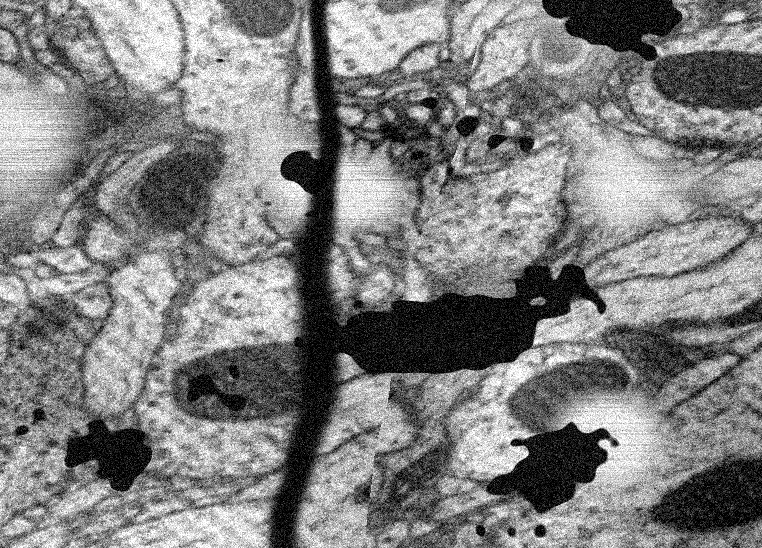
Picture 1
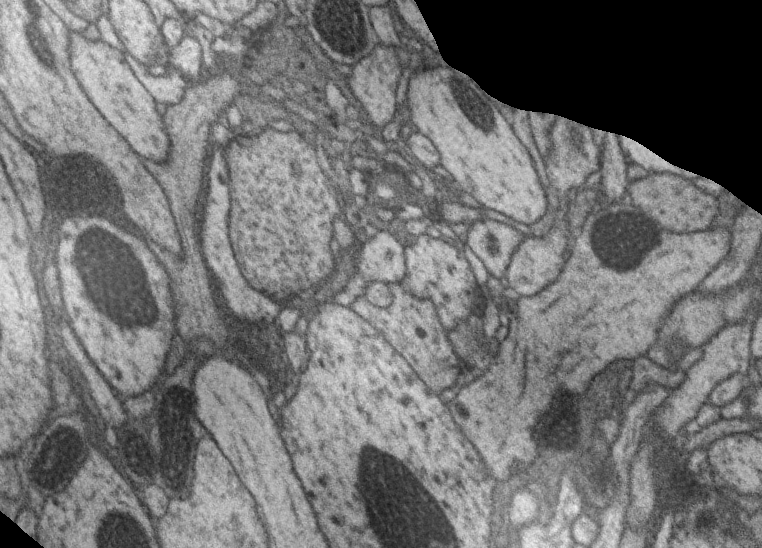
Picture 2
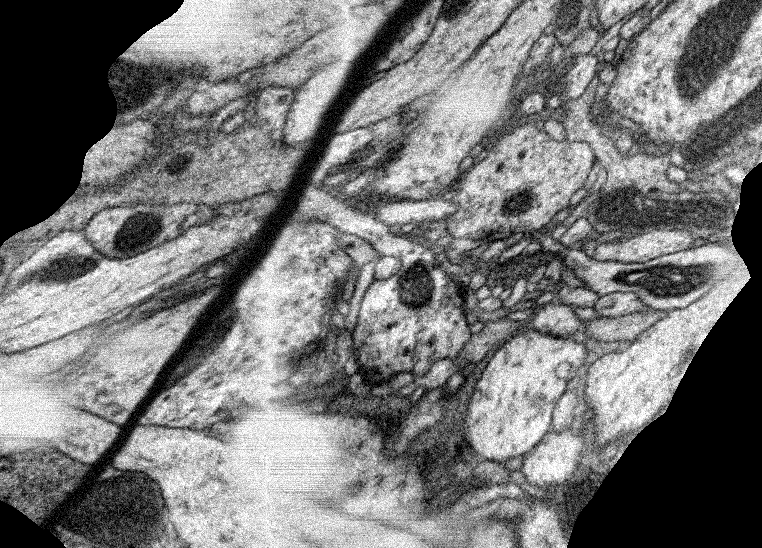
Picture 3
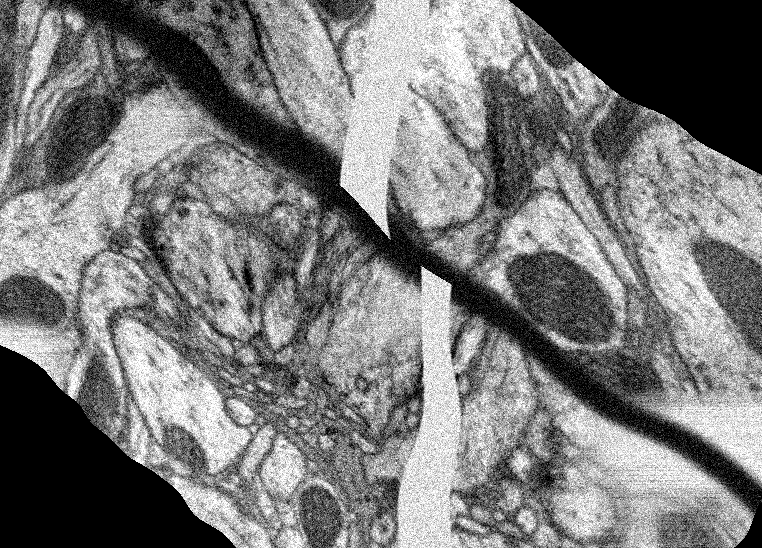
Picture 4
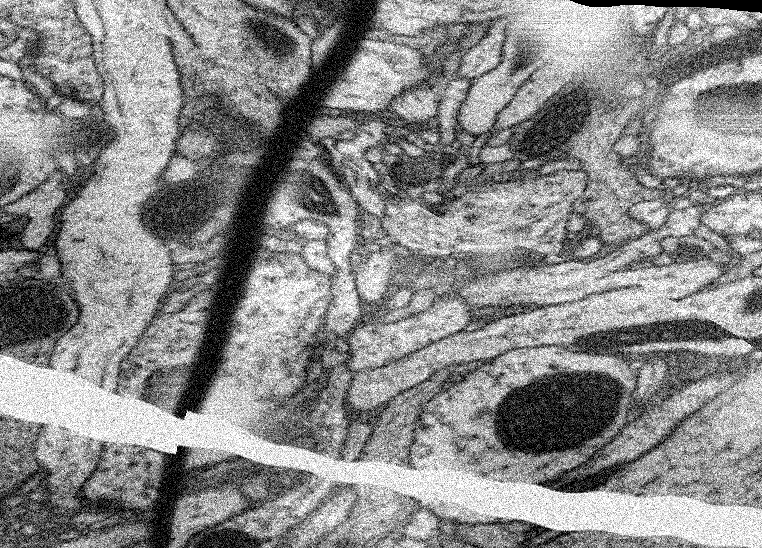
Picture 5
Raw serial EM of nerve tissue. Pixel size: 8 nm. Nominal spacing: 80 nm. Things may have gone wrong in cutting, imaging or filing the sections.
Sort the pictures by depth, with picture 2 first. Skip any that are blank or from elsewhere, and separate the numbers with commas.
2, 4, 1, 5, 3

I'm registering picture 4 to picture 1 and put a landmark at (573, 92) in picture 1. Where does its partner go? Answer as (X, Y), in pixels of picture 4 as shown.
(353, 492)

